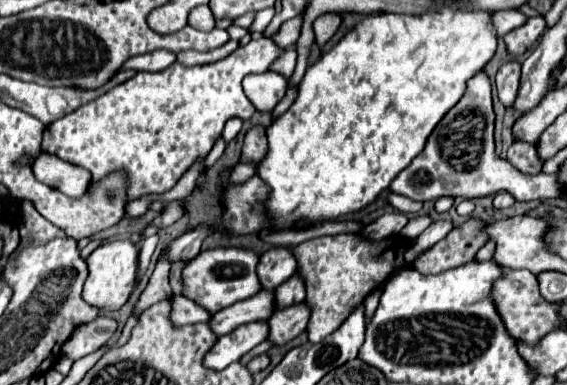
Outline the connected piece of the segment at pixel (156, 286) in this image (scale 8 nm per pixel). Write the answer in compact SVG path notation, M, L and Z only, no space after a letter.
M165 248L165 250L161 252L159 260L157 260L155 272L153 272L153 276L151 276L145 292L141 294L139 302L137 302L135 308L133 308L133 314L135 314L135 316L139 316L143 310L147 310L147 308L149 308L151 304L155 304L157 300L161 302L161 300L173 296L173 292L169 290L169 266L171 266L171 262L169 262L169 258L167 258L167 248Z

